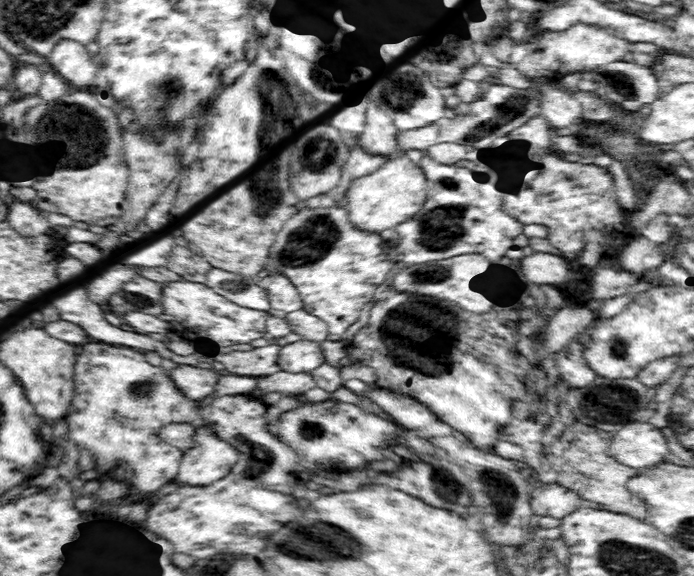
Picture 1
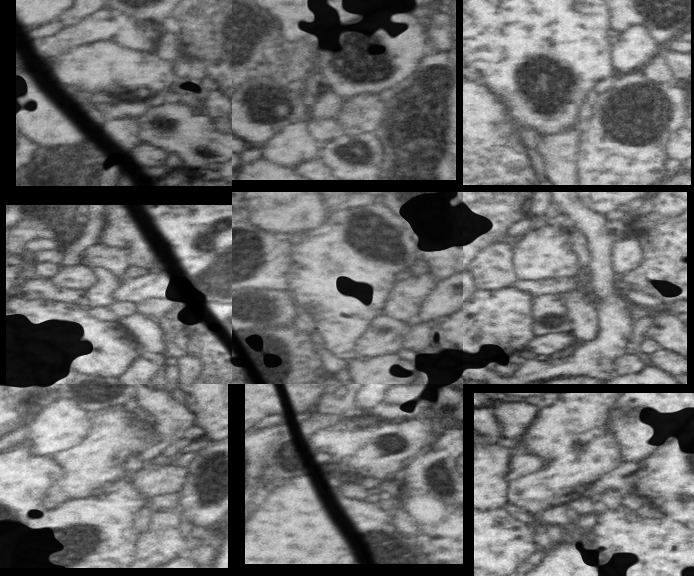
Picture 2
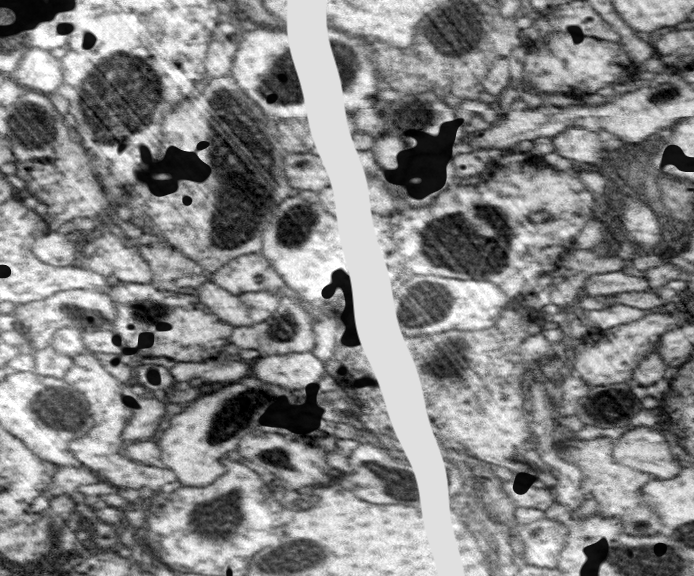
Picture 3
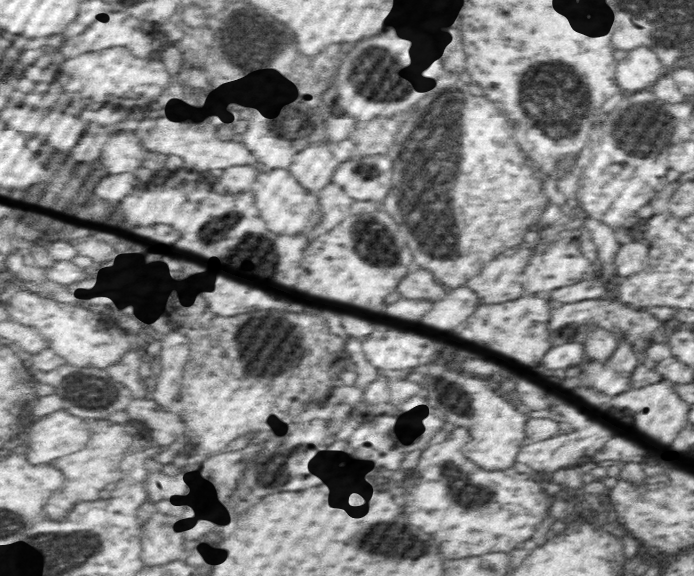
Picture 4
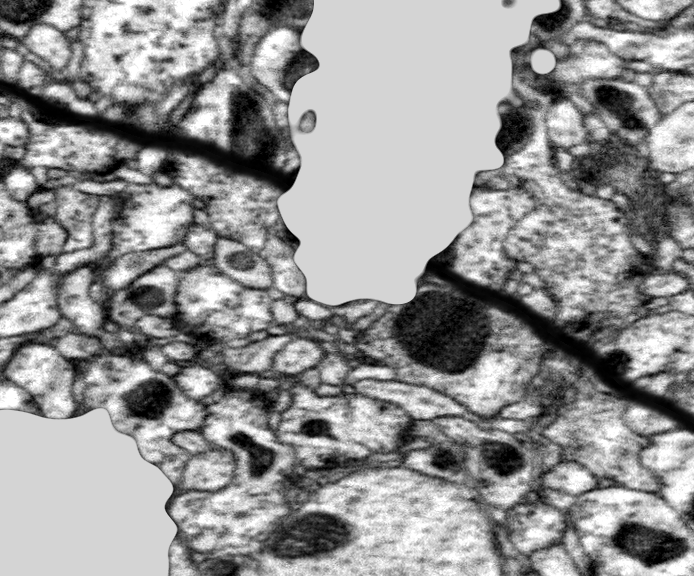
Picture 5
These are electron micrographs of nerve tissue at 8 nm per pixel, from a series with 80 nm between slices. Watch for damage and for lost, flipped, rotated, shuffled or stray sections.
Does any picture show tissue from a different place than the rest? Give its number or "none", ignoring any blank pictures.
none

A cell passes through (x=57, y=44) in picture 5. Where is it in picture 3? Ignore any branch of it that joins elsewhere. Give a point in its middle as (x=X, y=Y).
(x=40, y=72)

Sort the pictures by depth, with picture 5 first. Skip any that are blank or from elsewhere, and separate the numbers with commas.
5, 1, 2, 4, 3

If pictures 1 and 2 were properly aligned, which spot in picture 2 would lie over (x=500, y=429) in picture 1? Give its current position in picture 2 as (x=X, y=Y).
(x=201, y=413)

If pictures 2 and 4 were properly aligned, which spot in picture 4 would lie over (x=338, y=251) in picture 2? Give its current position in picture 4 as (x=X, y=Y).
(x=341, y=262)

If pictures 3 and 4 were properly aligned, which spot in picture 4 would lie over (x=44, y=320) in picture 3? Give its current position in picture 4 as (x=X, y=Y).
(x=631, y=331)

